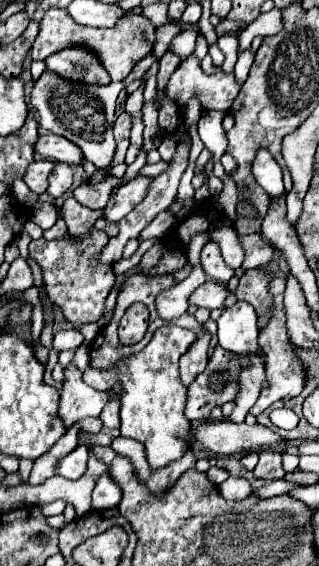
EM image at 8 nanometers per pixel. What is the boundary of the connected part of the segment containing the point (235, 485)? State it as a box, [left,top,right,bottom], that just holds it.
[219,477,253,501]

